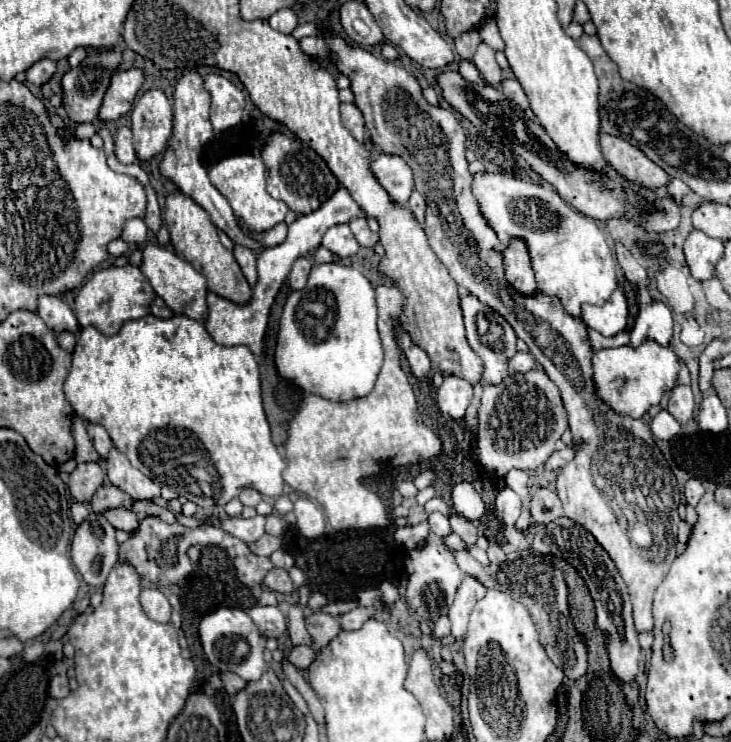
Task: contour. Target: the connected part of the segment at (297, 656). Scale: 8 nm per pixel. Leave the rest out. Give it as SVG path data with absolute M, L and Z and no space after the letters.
M294 646L292 652L286 654L286 660L288 660L292 666L296 666L296 668L306 670L306 668L316 660L316 654L312 652L310 646Z

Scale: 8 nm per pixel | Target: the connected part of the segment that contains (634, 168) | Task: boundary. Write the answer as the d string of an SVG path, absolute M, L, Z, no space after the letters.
M600 134L600 148L602 156L606 156L606 162L630 182L658 190L670 180L670 176L658 164L654 164L650 158L644 156L642 150L634 148L622 138Z

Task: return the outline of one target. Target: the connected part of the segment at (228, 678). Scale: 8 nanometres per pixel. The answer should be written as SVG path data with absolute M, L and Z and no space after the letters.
M220 672L220 678L230 696L234 696L238 690L242 690L246 686L246 680L242 680L240 676L234 676L234 672Z

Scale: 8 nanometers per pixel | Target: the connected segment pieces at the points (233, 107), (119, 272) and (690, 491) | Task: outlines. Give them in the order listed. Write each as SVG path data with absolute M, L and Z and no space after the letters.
M208 74L204 78L204 86L212 96L210 120L214 130L222 132L226 128L236 126L242 120L244 112L244 94L230 80L220 74Z
M122 266L122 268L102 268L98 270L78 292L74 300L74 314L80 326L94 326L102 334L112 336L120 330L126 320L142 318L150 312L150 302L154 298L154 290L148 278L136 266Z
M690 478L690 480L686 482L686 488L684 488L684 496L686 496L686 502L688 502L690 506L696 506L704 494L705 488L703 486L702 480L698 478Z

